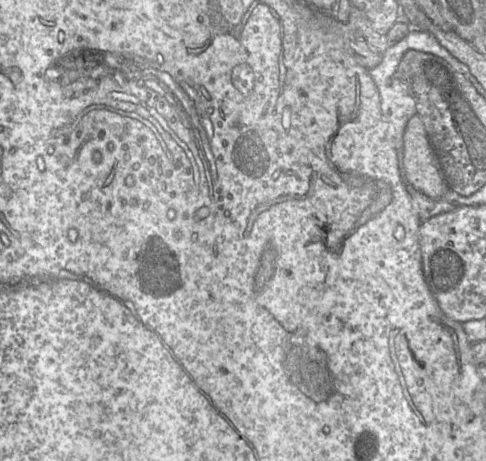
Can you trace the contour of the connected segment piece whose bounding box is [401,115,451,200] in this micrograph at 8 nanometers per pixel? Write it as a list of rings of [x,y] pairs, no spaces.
[[[417,115],[409,119],[403,133],[401,171],[405,181],[411,187],[433,200],[440,199],[448,191],[451,191],[425,126]]]

